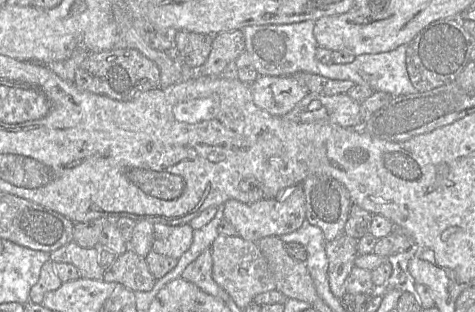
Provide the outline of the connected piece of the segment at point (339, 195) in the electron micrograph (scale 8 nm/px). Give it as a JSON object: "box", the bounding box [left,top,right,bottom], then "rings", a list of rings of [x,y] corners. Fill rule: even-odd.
{"box":[302,175,352,242],"rings":[[[311,175],[302,182],[306,219],[321,228],[327,242],[344,233],[352,201],[348,191],[327,175]]]}

